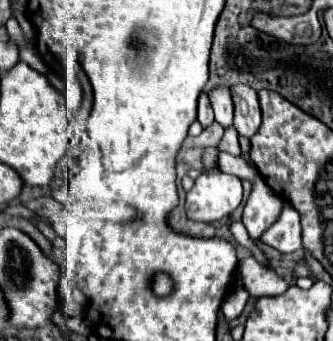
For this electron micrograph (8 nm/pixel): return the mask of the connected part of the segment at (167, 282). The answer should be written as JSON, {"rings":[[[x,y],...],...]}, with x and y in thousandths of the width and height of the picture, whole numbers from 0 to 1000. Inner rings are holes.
{"rings":[[[489,801],[471,806],[465,824],[459,824],[459,853],[471,865],[502,865],[514,853],[514,818],[502,806],[489,806]]]}

